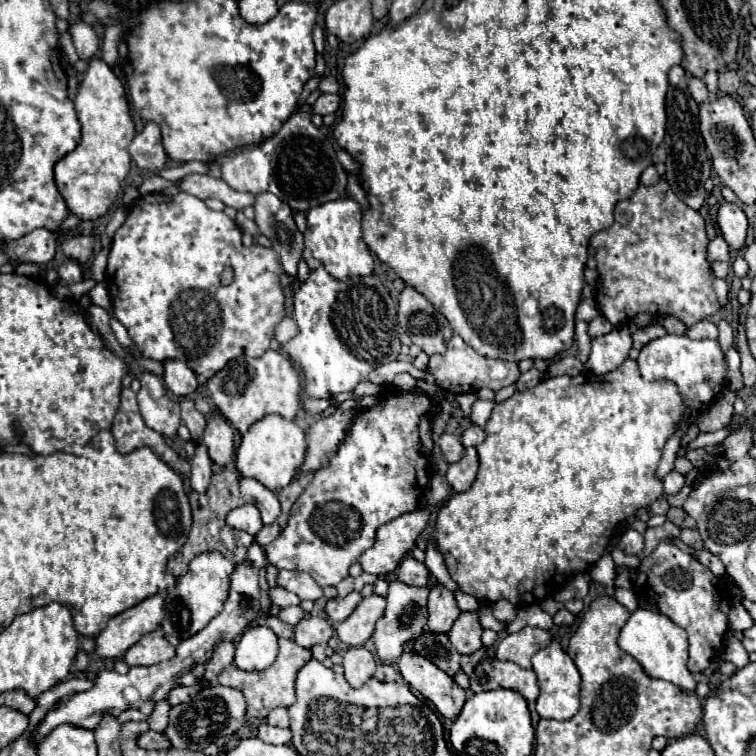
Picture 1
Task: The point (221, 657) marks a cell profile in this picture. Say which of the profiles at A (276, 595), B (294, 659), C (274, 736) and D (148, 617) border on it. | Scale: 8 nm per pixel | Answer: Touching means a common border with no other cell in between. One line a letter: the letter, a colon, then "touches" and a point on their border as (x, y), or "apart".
A: apart
B: touches (221, 671)
C: apart
D: apart

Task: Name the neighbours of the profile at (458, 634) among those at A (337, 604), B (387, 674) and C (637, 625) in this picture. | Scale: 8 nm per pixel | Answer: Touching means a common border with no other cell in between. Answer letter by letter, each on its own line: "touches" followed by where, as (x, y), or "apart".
A: apart
B: apart
C: apart

